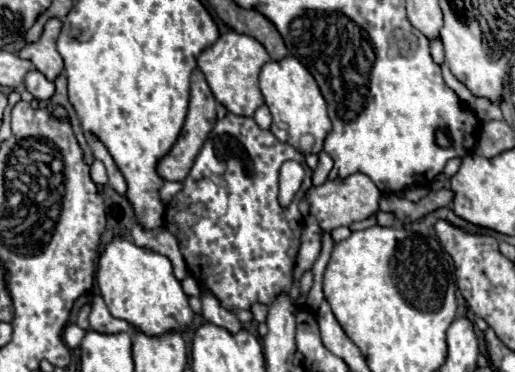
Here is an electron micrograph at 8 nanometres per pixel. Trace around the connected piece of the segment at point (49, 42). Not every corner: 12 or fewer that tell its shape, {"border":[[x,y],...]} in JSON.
{"border":[[46,22],[38,42],[26,44],[20,58],[30,60],[48,80],[62,72],[56,38],[62,22]]}

